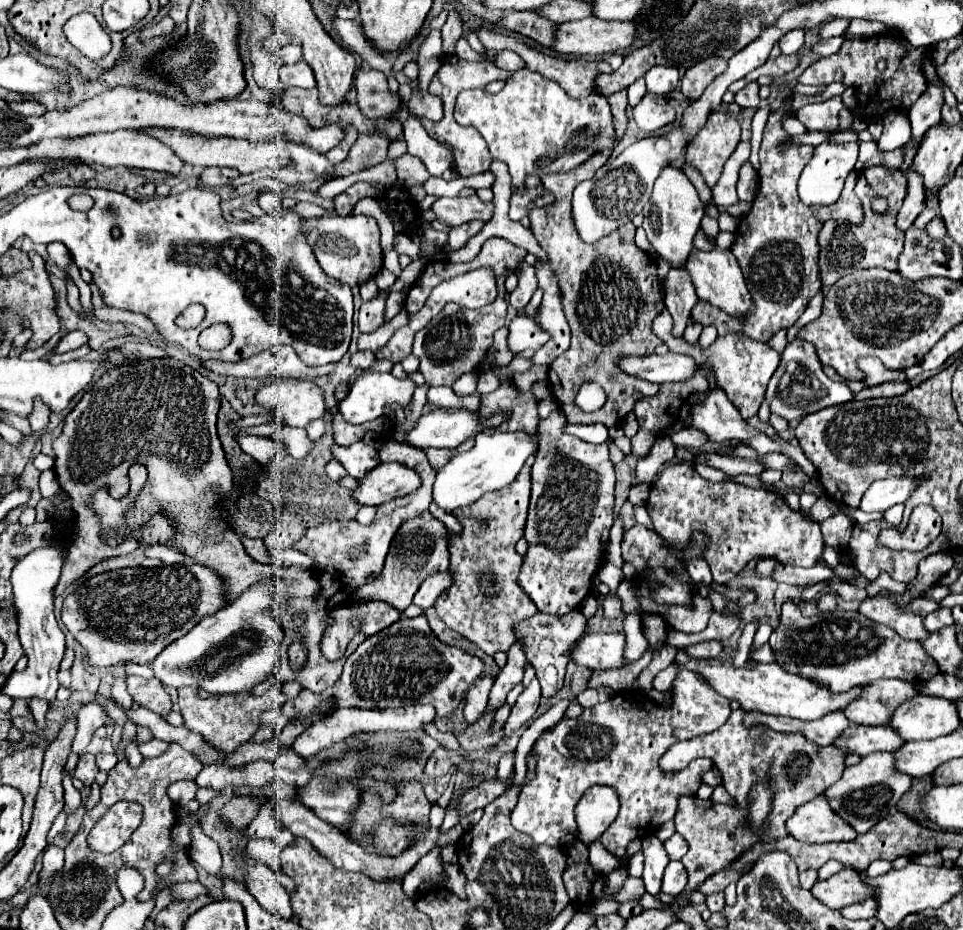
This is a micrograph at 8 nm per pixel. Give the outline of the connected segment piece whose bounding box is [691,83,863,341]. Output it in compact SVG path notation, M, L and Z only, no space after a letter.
M831 83L827 85L825 93L821 97L805 97L799 93L791 95L789 103L783 103L779 109L769 113L765 131L763 131L763 143L759 149L759 193L751 205L751 211L741 219L739 229L735 233L735 243L731 245L731 253L737 257L739 265L743 267L747 287L753 293L755 309L747 323L735 321L727 317L725 313L719 313L719 309L711 309L707 303L697 303L691 311L693 321L701 325L715 325L719 335L723 333L747 333L747 337L757 341L769 341L773 337L773 331L789 329L805 311L809 299L821 289L819 279L819 267L817 267L817 235L825 221L834 219L847 225L861 225L863 223L863 211L861 201L857 199L853 187L857 183L857 171L851 173L851 177L845 180L844 188L837 203L829 207L817 207L801 203L797 195L797 179L803 171L803 165L811 159L813 147L811 145L787 145L789 133L783 129L783 119L793 117L799 107L807 103L827 101L835 95L843 95L847 89L845 83Z

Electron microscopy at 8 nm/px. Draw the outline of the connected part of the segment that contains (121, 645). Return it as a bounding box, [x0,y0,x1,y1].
[61,561,223,667]

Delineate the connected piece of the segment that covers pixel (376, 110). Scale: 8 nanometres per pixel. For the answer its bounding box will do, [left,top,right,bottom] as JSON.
[355,71,401,119]

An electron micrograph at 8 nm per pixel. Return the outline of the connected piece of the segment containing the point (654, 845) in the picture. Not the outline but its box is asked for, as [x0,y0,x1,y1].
[643,835,669,895]

